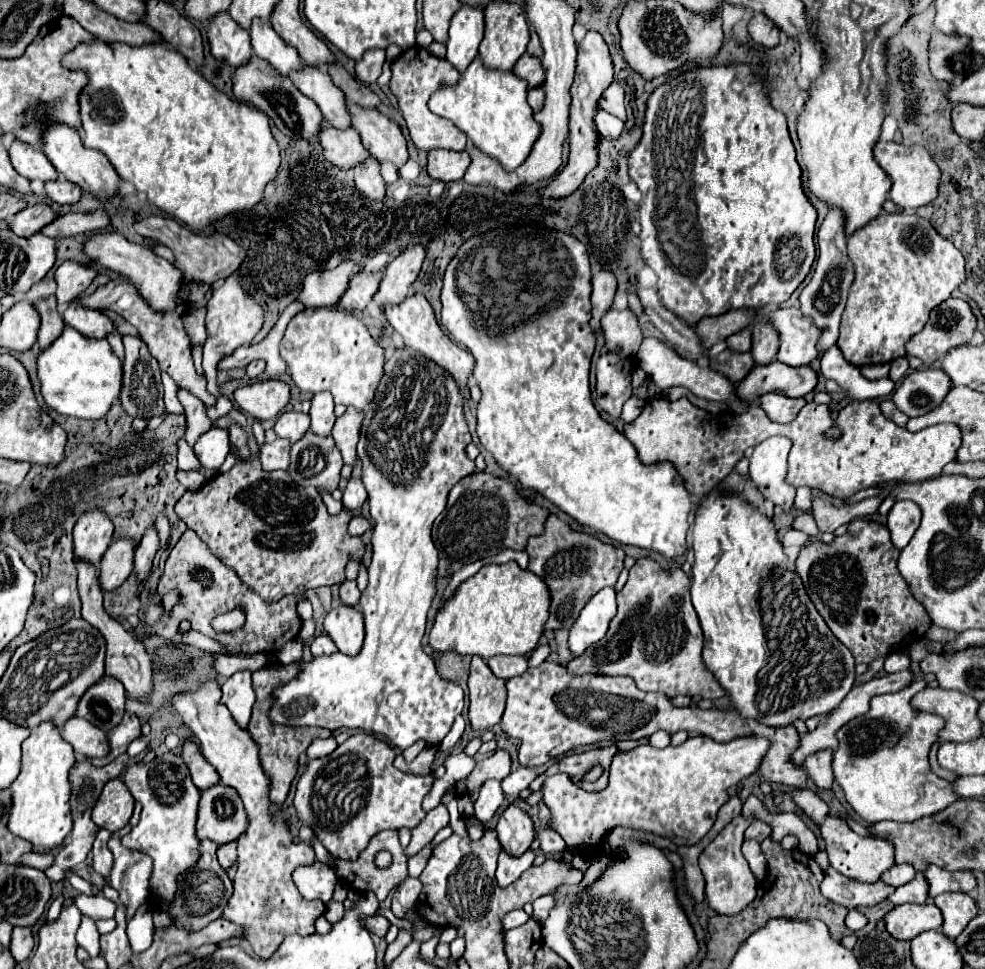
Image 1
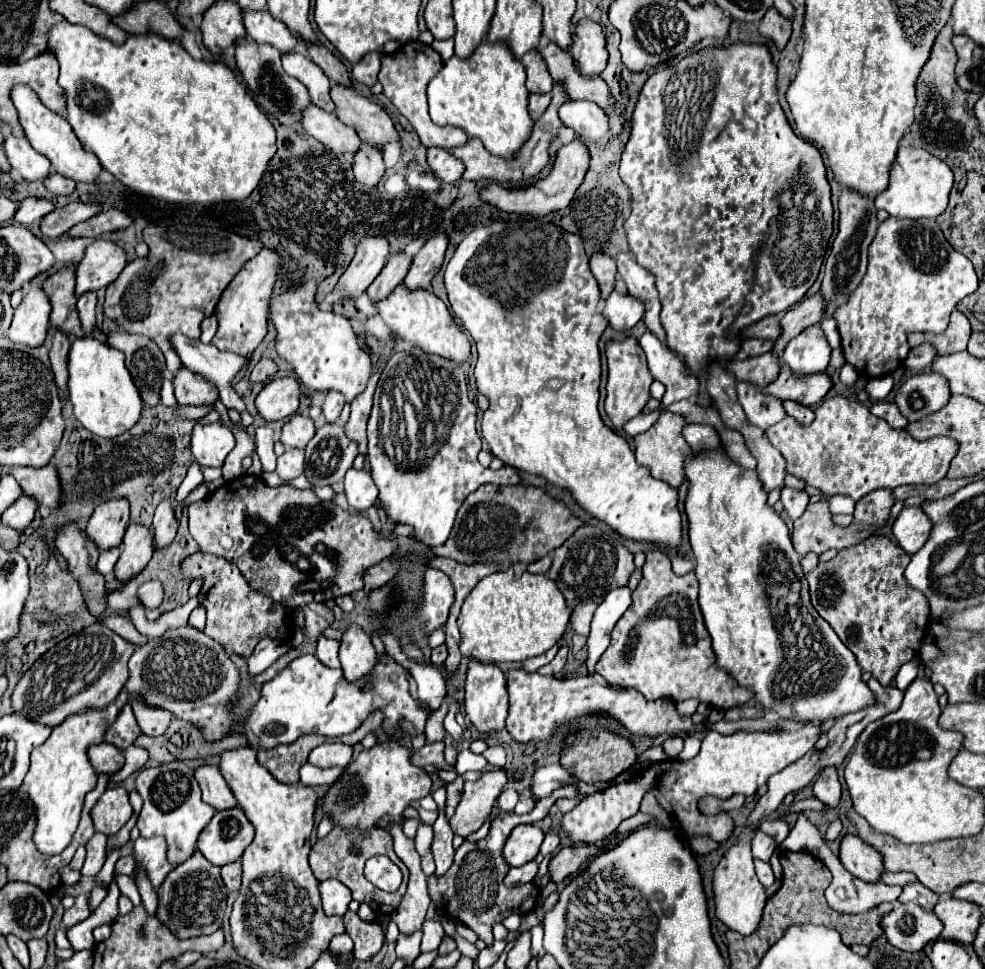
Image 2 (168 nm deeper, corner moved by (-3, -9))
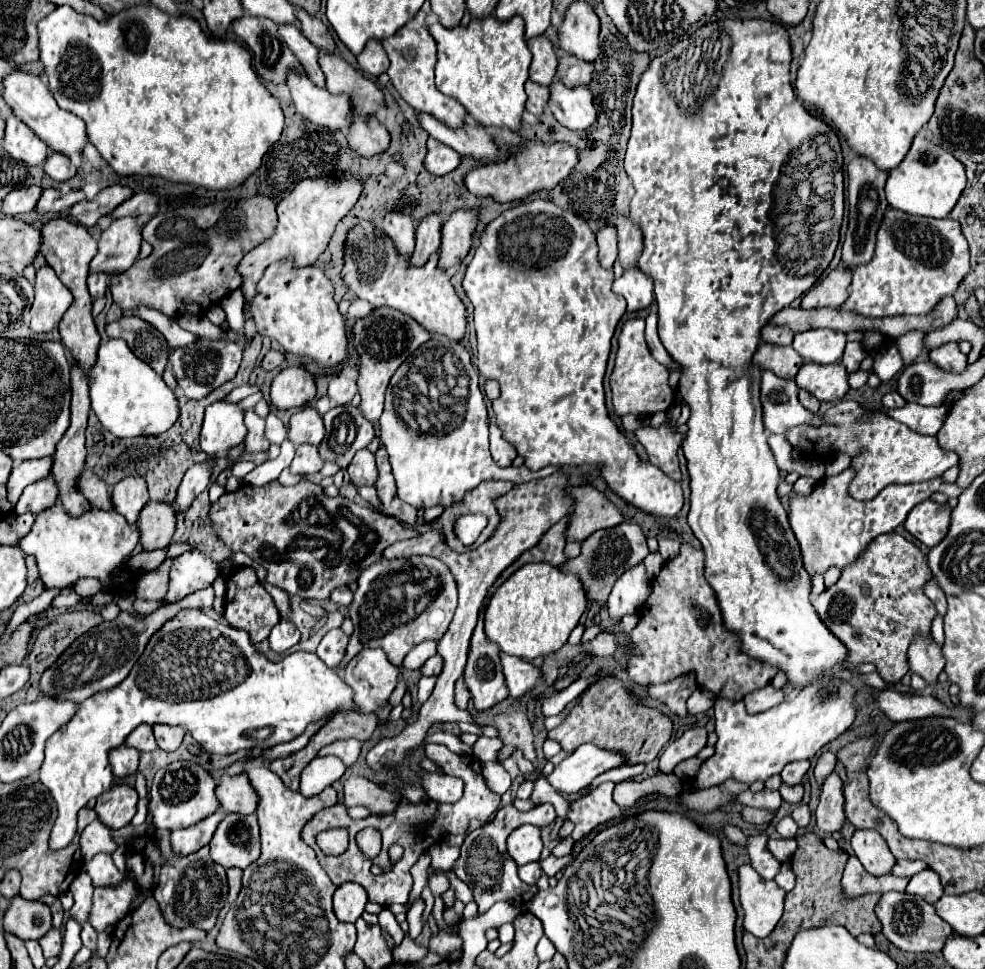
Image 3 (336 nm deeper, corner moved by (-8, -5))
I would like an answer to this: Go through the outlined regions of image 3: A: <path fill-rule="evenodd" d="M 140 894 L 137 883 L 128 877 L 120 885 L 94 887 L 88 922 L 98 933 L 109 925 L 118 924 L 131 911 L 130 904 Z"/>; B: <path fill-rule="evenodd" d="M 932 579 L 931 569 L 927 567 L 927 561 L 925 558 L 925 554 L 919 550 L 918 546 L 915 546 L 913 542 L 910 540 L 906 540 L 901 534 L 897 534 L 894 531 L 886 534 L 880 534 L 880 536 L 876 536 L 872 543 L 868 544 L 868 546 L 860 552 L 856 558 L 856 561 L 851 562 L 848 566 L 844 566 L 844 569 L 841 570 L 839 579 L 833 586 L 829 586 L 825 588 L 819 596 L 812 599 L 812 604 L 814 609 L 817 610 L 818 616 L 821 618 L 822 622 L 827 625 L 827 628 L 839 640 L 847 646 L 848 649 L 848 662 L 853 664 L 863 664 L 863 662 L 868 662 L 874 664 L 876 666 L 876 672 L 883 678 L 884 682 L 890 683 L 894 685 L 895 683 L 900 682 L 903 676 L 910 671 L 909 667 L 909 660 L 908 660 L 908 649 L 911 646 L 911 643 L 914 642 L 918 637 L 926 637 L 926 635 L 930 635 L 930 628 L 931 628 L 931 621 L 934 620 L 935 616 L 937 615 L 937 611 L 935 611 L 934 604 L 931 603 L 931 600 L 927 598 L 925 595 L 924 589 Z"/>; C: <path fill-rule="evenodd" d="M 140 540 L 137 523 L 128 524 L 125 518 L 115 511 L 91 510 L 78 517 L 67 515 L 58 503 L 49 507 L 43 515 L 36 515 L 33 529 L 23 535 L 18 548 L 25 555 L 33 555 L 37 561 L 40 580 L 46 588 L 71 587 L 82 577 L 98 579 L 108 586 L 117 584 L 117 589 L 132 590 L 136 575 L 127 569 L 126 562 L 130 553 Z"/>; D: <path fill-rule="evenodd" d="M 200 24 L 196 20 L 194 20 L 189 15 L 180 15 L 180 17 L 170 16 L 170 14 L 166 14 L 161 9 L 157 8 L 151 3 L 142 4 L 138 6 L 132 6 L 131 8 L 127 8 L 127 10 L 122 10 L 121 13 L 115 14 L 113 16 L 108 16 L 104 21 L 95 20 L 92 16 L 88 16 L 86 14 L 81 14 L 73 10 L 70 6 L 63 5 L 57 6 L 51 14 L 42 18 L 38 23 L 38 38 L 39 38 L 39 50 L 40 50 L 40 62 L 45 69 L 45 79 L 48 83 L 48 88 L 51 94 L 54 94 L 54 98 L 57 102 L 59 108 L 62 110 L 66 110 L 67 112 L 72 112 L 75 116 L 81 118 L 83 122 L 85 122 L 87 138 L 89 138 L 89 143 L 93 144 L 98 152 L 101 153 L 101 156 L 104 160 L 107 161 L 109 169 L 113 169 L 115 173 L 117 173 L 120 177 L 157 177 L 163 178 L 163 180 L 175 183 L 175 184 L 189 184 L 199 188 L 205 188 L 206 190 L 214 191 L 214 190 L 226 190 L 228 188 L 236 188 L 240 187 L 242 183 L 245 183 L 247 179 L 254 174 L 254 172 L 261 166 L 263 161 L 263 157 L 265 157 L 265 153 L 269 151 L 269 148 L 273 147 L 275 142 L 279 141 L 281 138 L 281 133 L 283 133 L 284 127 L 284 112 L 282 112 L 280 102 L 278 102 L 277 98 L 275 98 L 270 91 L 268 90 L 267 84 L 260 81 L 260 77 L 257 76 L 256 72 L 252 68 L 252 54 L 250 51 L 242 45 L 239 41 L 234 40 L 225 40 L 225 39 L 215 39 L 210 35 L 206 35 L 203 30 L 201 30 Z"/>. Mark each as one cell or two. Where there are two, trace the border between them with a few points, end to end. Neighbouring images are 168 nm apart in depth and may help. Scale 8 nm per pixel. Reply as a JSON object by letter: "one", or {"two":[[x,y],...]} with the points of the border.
{"A":"one","B":"one","C":"one","D":"one"}

